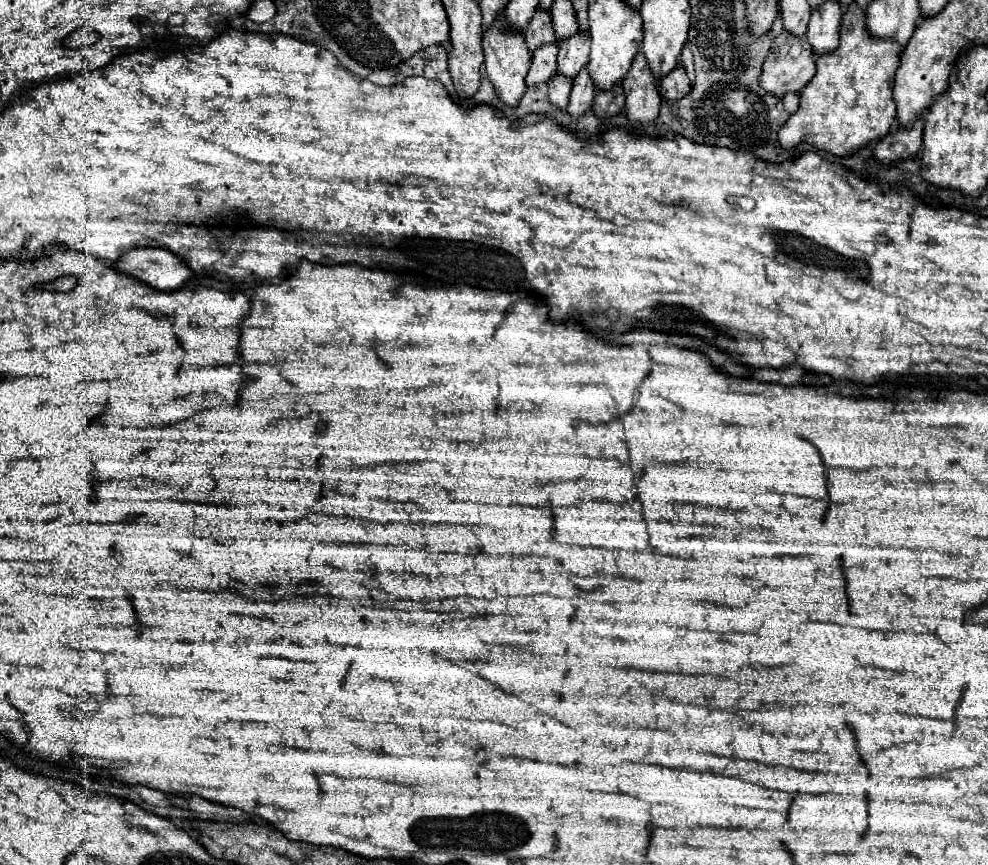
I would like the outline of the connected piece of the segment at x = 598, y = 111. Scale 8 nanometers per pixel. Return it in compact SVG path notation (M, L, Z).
M621 83L613 85L613 89L609 89L609 91L597 89L595 93L597 95L595 95L595 101L593 101L593 111L601 119L609 119L609 117L617 115L625 105L625 95L623 95Z

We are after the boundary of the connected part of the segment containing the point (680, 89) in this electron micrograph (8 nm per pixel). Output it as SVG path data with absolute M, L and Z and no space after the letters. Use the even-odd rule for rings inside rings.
M677 65L671 73L663 75L659 81L659 91L665 101L679 101L691 91L691 81L683 69L683 65Z

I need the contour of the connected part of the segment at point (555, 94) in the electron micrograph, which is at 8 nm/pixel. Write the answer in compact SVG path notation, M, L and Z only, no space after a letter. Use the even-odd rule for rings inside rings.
M555 73L549 83L549 101L553 105L557 105L559 109L565 109L567 103L569 103L569 93L571 93L571 79L561 75L561 73Z

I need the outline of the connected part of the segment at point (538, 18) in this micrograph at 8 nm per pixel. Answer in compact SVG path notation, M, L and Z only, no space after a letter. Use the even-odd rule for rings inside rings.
M537 9L533 19L529 21L529 25L525 27L525 41L527 41L529 49L535 51L543 43L555 43L555 39L557 37L555 37L555 31L553 31L551 13Z

